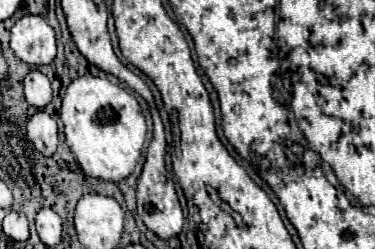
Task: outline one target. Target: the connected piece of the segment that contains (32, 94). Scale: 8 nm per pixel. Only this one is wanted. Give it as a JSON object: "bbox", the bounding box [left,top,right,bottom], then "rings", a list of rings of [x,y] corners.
{"bbox":[25,70,51,108],"rings":[[[31,70],[25,76],[25,100],[35,108],[45,108],[51,102],[51,82],[39,70]]]}

